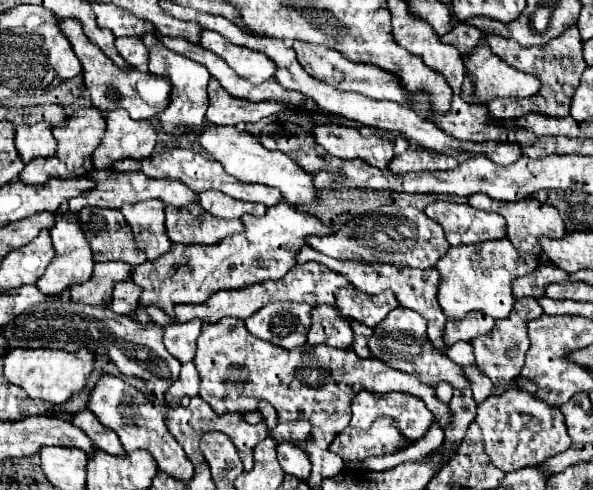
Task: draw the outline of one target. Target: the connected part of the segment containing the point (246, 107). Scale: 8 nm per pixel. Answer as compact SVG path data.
M216 79L208 85L208 111L206 117L216 125L236 125L236 123L256 123L268 115L278 113L278 101L248 101L232 97Z

